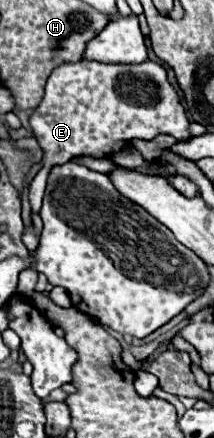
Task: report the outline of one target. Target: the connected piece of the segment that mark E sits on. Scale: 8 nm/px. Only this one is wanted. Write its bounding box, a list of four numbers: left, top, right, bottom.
[28,60,190,214]

